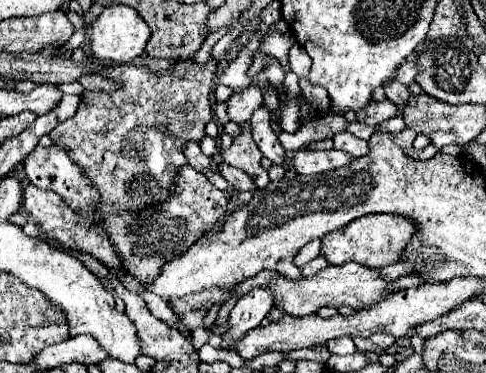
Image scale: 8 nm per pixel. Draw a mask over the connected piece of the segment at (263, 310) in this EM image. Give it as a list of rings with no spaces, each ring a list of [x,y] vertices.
[[[253,289],[249,295],[239,299],[229,313],[227,319],[229,329],[221,335],[223,337],[221,349],[233,351],[237,341],[245,337],[251,329],[255,329],[265,319],[271,307],[273,307],[273,295],[265,289]]]

